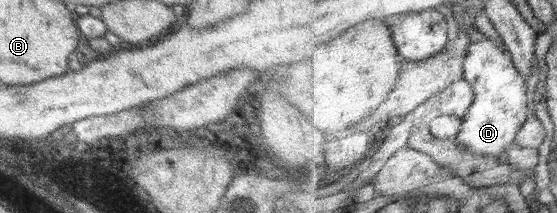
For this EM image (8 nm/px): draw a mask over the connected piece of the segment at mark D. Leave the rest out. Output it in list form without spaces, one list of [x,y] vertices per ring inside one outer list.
[[[488,37],[471,43],[463,68],[464,80],[472,86],[476,99],[466,112],[457,140],[472,154],[486,158],[502,158],[504,152],[516,142],[518,132],[531,112],[531,109],[528,109],[526,78],[518,73],[508,49],[500,49],[500,45]]]

